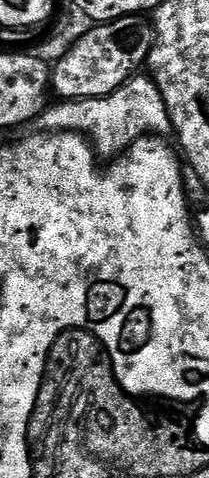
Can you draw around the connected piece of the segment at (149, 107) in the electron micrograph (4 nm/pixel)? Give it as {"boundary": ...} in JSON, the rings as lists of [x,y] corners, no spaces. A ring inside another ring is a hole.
{"boundary":[[[148,75],[131,77],[122,87],[110,95],[85,101],[60,101],[45,108],[38,118],[38,125],[44,131],[78,133],[90,142],[97,158],[115,159],[129,144],[149,135],[168,133],[168,112],[158,87]]]}

